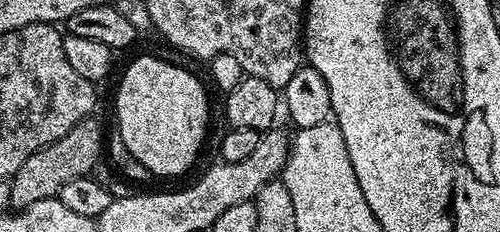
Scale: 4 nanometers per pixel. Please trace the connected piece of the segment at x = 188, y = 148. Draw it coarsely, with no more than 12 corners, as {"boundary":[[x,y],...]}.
{"boundary":[[138,57],[114,113],[124,147],[178,177],[206,137],[206,89]]}

